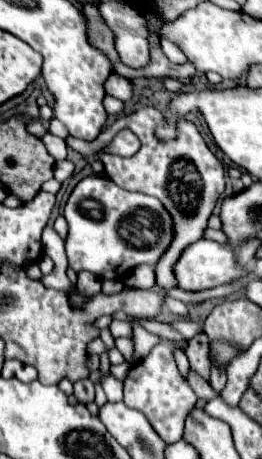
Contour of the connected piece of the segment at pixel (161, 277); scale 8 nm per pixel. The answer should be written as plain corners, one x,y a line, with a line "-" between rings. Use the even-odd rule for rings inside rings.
142,107
130,115
118,117
112,125
108,125
96,141
88,143
82,139
72,136
66,138
66,143
75,151
82,155
96,155
106,169
106,175
120,185
126,191
138,191
152,195
162,201
164,209
172,215
172,241
160,261
156,263
156,285
164,291
176,287
176,275
174,275
174,265
182,251
192,245
194,241
202,239
206,227
208,227
208,217
212,215
218,197
224,193
226,179
224,179
224,167
220,159
208,149
204,143
202,135
190,121
180,121
178,125
178,139
170,143
160,143
154,137
154,125
162,121
162,113
154,107
-
120,129
130,129
142,143
140,151
132,157
118,157
118,155
108,155
102,153
102,147
106,147
108,141
120,131

